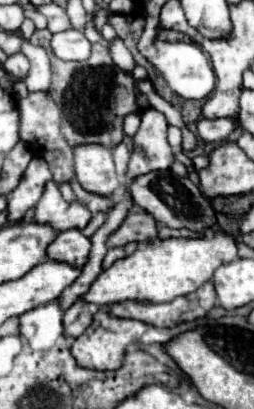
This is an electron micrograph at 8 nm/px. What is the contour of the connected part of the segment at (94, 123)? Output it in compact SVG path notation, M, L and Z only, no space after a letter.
M36 29L30 37L32 45L40 45L46 49L52 63L52 97L62 115L62 135L70 145L80 143L100 143L108 149L116 147L122 137L124 117L130 113L140 113L142 107L136 99L136 79L134 75L122 71L112 63L104 45L94 43L92 55L86 61L62 61L54 57L50 49L50 31Z

